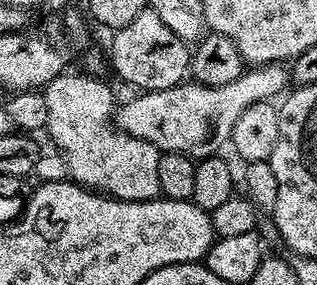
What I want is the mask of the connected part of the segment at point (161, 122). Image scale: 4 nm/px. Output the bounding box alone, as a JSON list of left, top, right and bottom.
[115,63,290,157]

